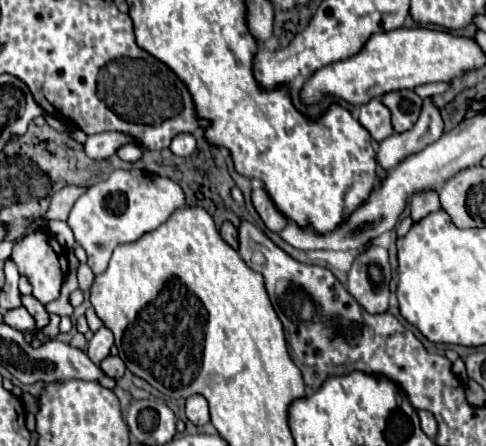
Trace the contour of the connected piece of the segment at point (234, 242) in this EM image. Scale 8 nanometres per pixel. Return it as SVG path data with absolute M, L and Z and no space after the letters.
M224 221L224 225L220 227L220 235L232 249L238 249L238 231L230 221Z

